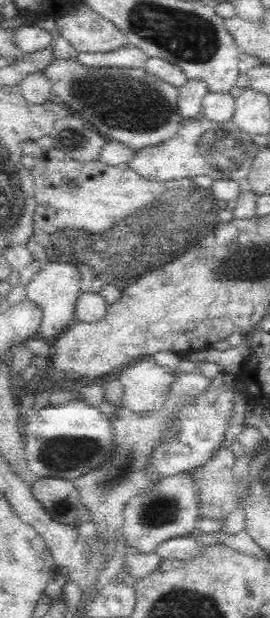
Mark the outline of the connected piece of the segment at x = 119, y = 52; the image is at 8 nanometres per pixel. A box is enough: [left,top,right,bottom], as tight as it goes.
[77,45,147,68]

